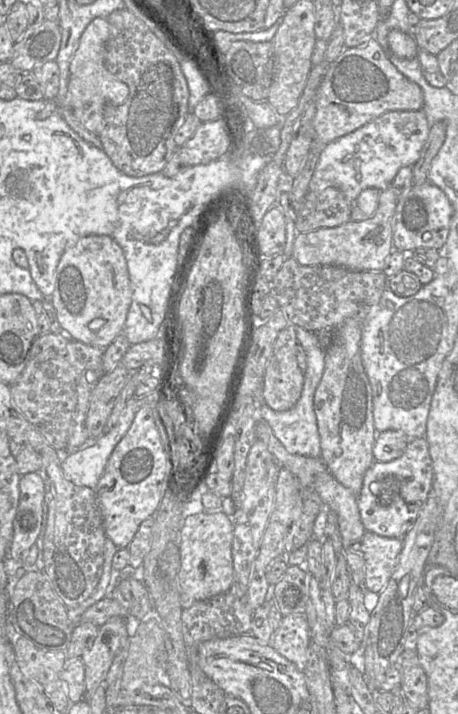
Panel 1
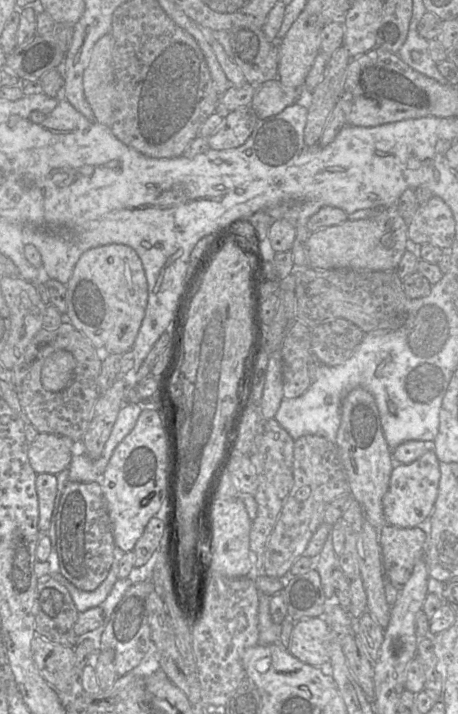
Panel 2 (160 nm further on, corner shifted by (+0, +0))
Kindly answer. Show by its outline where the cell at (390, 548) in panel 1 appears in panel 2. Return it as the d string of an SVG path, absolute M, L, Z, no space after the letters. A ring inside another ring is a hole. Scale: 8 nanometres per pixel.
M385 525L378 530L378 534L386 579L393 586L401 587L411 576L414 566L424 559L424 547L427 540L426 529L424 526L400 528Z

